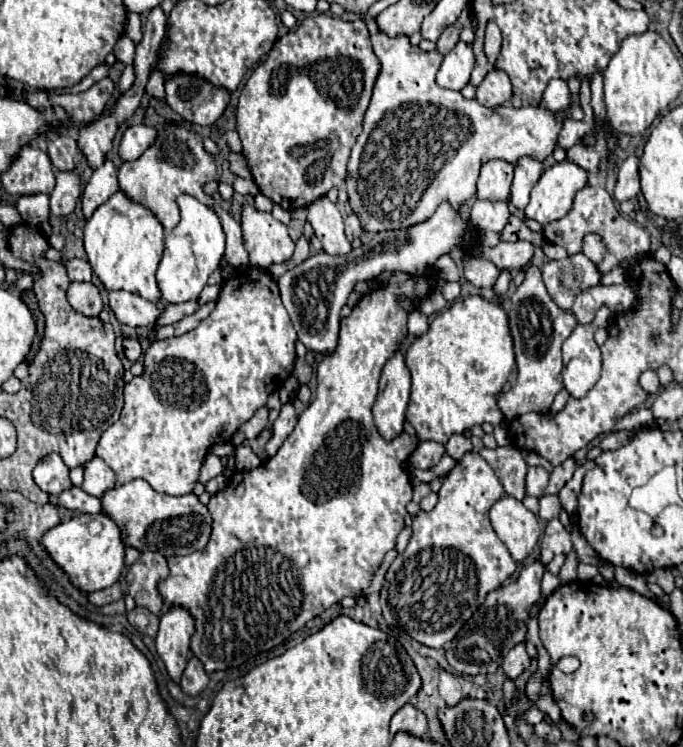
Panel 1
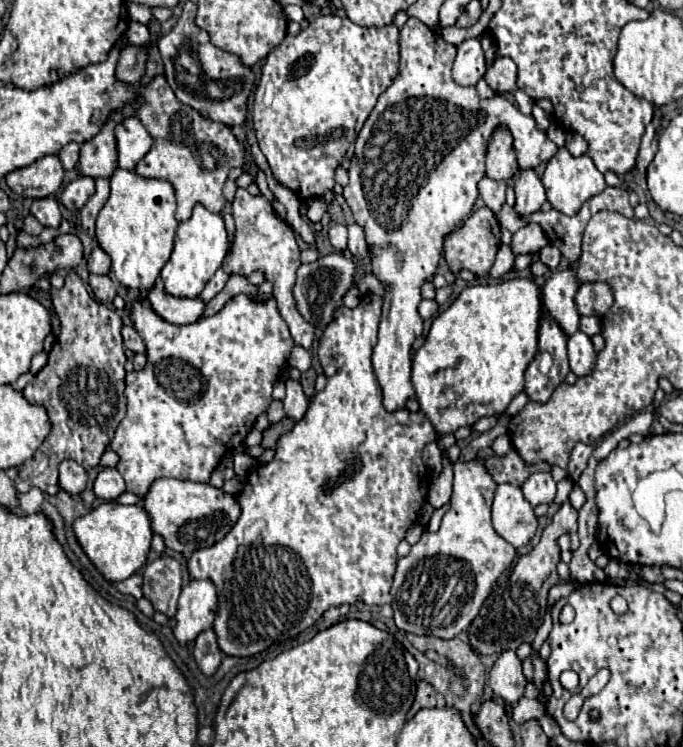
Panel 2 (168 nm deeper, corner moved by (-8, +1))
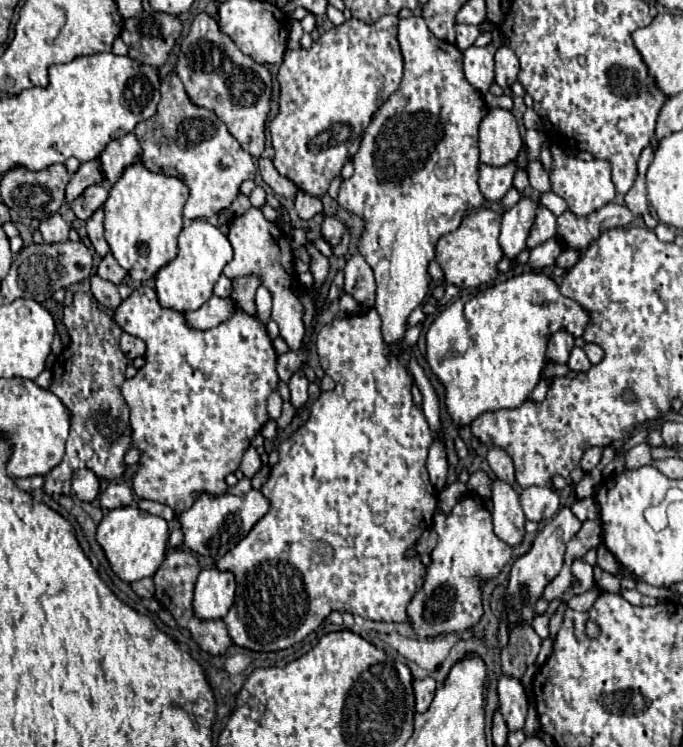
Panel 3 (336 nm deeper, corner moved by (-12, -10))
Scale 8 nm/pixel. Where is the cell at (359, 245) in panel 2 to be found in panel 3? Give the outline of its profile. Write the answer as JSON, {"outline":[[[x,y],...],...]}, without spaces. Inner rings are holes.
{"outline":[[[352,255],[346,261],[344,267],[346,275],[346,285],[344,291],[352,295],[360,305],[364,307],[374,307],[374,295],[376,295],[376,283],[374,283],[374,273],[372,267],[366,263],[362,255]]]}

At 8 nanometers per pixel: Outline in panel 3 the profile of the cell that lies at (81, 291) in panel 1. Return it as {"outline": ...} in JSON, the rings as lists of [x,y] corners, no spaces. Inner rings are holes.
{"outline":[[[98,275],[90,277],[90,285],[92,285],[92,295],[96,297],[96,301],[108,309],[116,309],[122,299],[118,295],[118,287],[114,283],[108,283],[104,279],[100,279]]]}

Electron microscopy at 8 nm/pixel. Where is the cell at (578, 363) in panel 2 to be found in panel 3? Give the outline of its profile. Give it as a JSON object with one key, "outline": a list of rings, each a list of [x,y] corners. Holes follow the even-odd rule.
{"outline":[[[574,347],[572,349],[570,359],[568,359],[568,367],[572,371],[576,371],[576,373],[584,373],[584,371],[588,371],[592,367],[592,363],[588,361],[588,357],[586,357],[586,353],[584,353],[582,347]]]}

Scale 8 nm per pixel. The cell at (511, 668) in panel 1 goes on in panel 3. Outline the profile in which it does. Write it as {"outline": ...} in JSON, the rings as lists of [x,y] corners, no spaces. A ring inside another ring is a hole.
{"outline":[[[504,673],[498,679],[498,699],[500,699],[500,713],[506,719],[508,729],[510,731],[522,729],[528,711],[528,699],[522,683],[516,677]]]}

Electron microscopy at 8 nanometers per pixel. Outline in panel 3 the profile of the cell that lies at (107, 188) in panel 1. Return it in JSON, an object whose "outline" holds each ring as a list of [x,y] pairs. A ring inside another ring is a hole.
{"outline":[[[98,209],[98,211],[96,211],[96,213],[86,221],[88,237],[90,237],[90,241],[92,241],[94,249],[96,249],[96,253],[98,253],[100,257],[104,257],[104,255],[110,251],[110,247],[108,247],[108,243],[106,243],[106,239],[104,239],[102,219],[104,219],[104,211],[102,211],[102,209]]]}

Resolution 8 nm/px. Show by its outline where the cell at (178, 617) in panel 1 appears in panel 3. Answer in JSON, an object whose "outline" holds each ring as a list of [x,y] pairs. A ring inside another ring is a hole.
{"outline":[[[204,569],[198,575],[194,601],[192,601],[196,619],[216,621],[226,617],[234,601],[234,589],[236,589],[236,583],[232,575],[216,571],[216,569]]]}

